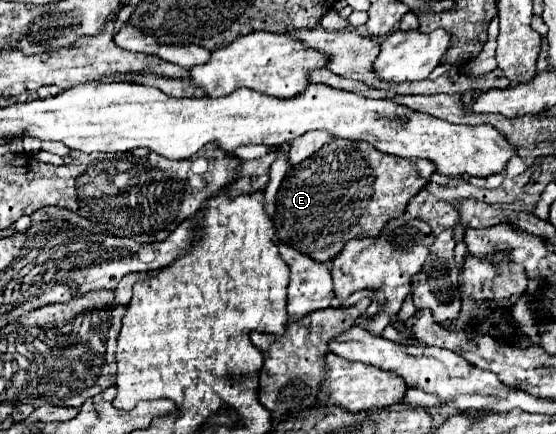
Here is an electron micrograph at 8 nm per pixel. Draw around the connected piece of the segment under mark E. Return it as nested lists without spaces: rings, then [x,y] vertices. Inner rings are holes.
[[[332,140],[304,162],[288,168],[276,194],[276,236],[318,262],[330,262],[350,238],[378,236],[380,228],[400,216],[418,190],[428,184],[434,170],[428,160],[400,160],[376,152],[372,144]]]

